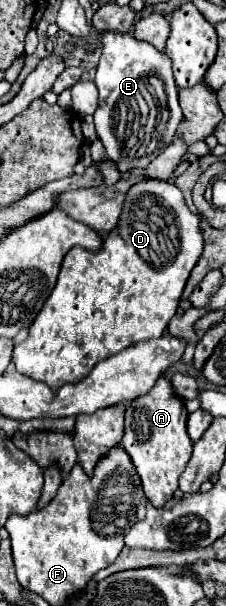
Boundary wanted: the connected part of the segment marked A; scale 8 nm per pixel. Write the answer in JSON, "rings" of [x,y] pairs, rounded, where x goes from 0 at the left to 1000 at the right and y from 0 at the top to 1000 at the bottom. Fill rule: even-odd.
{"rings":[[[735,620],[699,624],[699,634],[646,650],[584,660],[558,673],[558,713],[540,719],[540,739],[575,749],[619,789],[646,822],[681,835],[726,835],[788,805],[788,789],[814,779],[850,752],[850,726],[823,713],[832,677],[814,660],[770,653],[752,627]]]}

